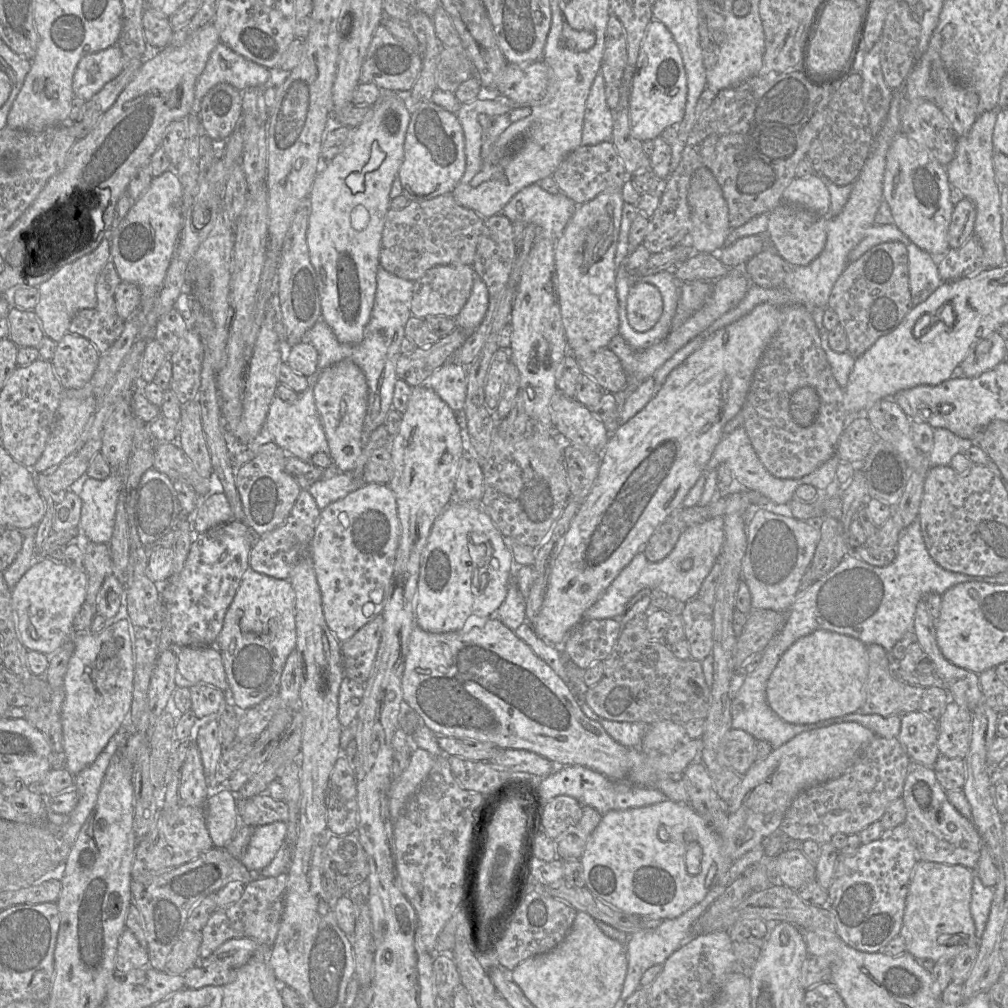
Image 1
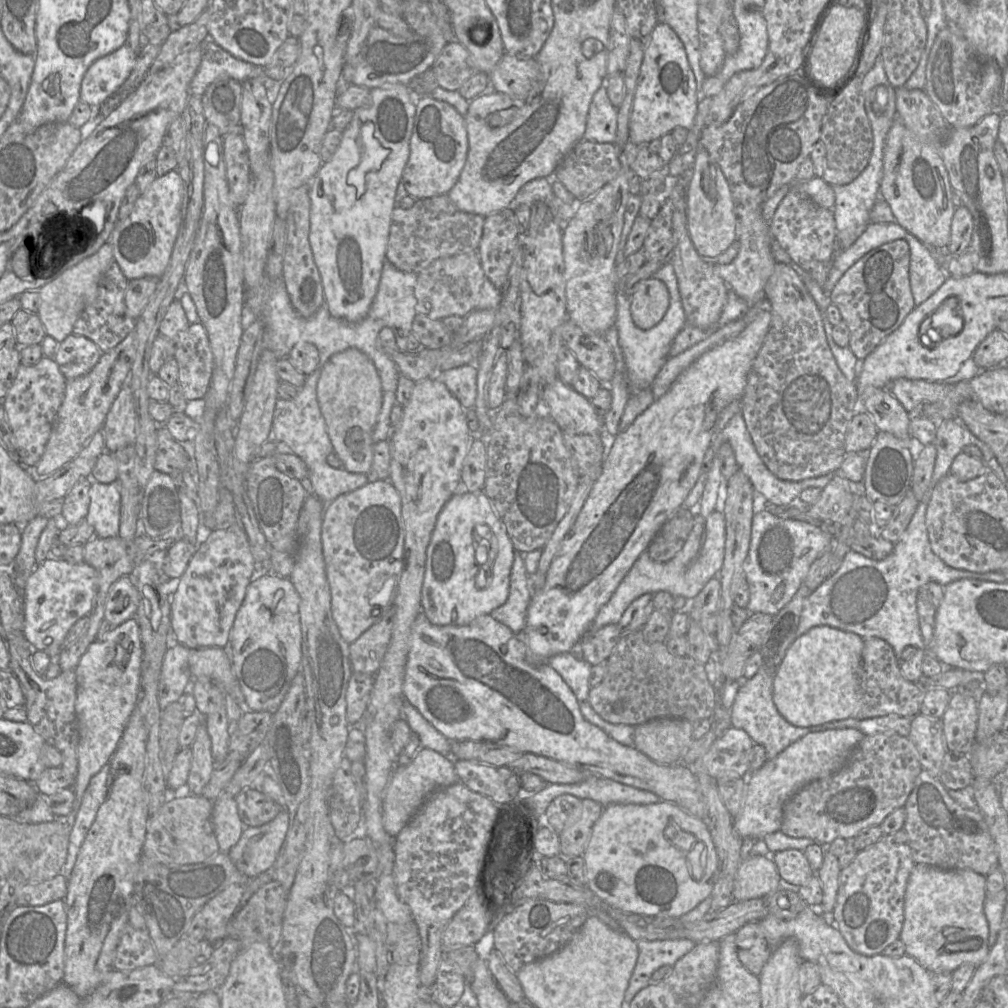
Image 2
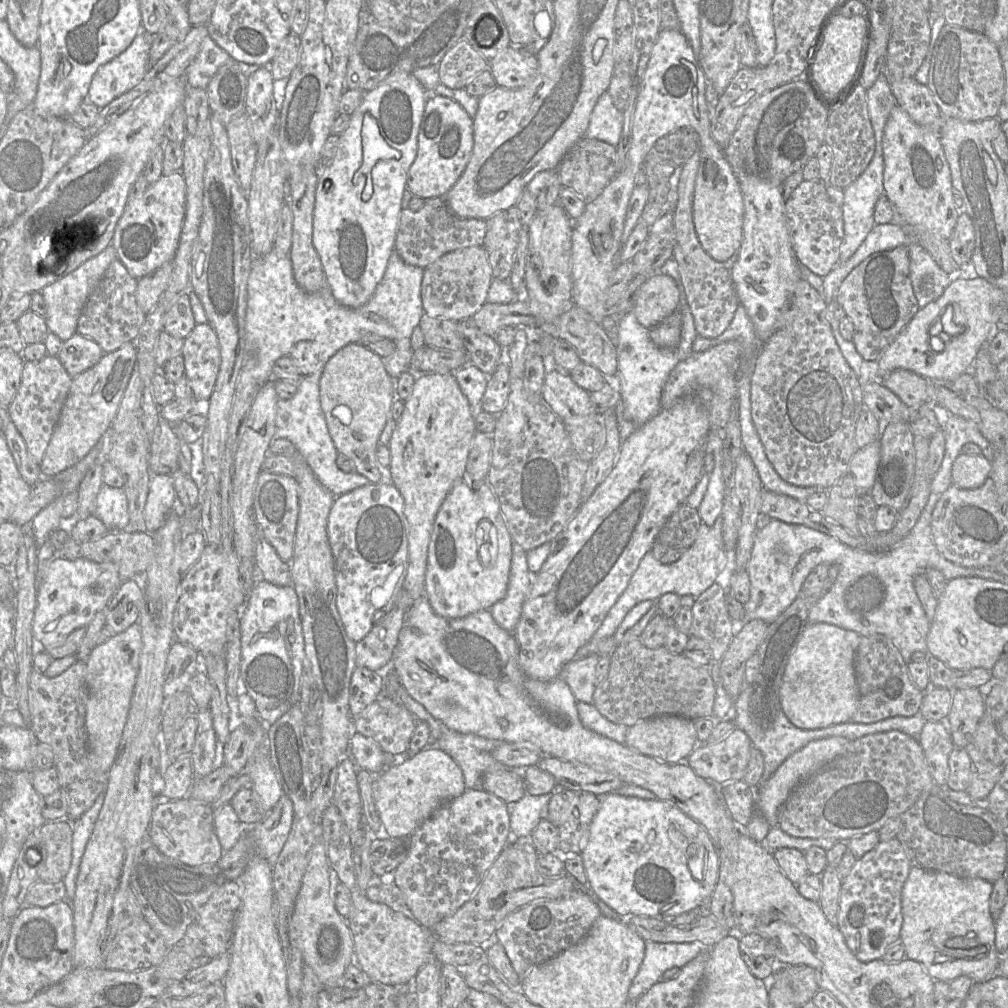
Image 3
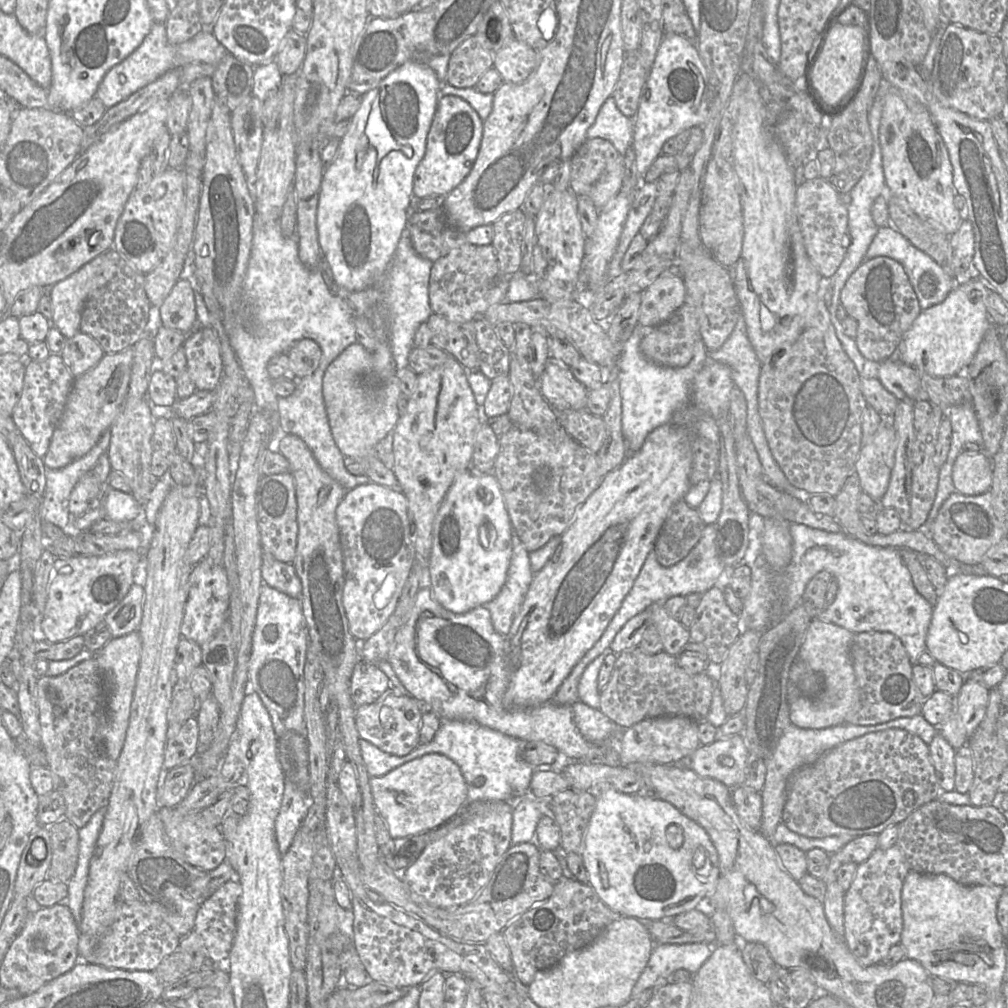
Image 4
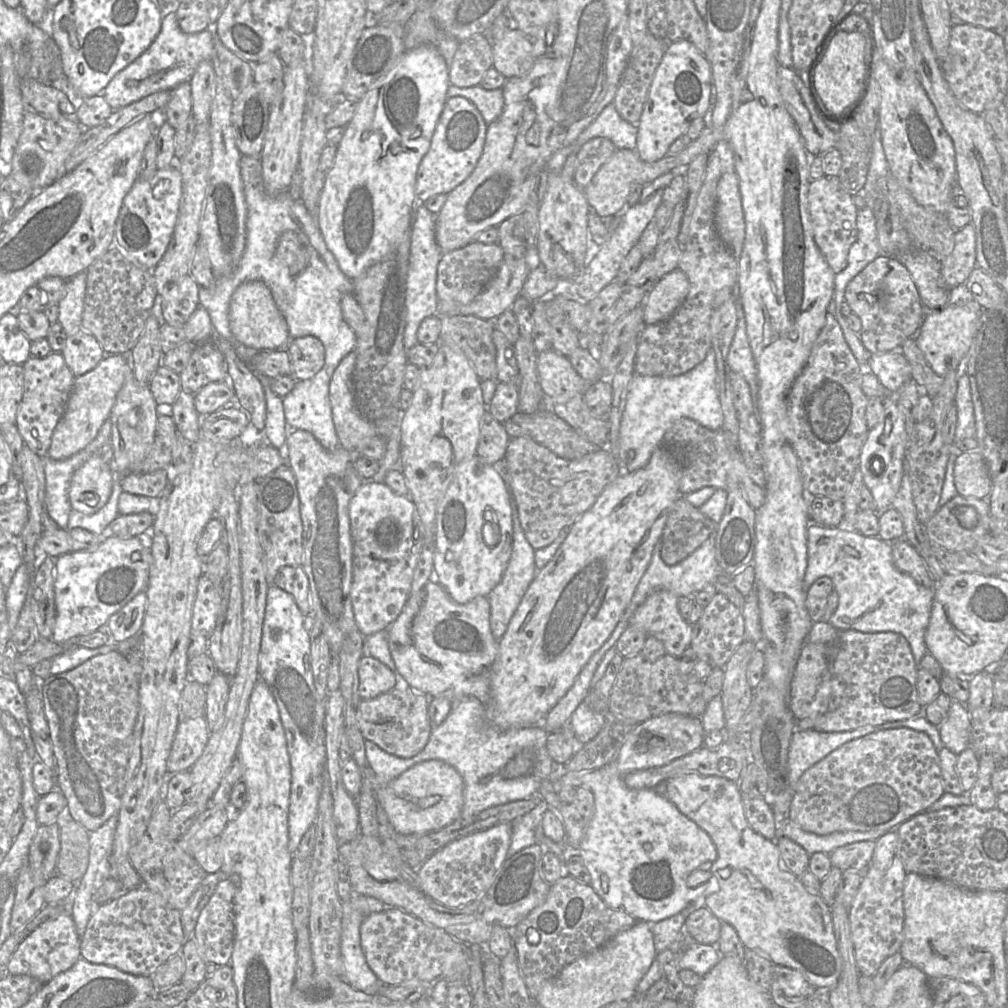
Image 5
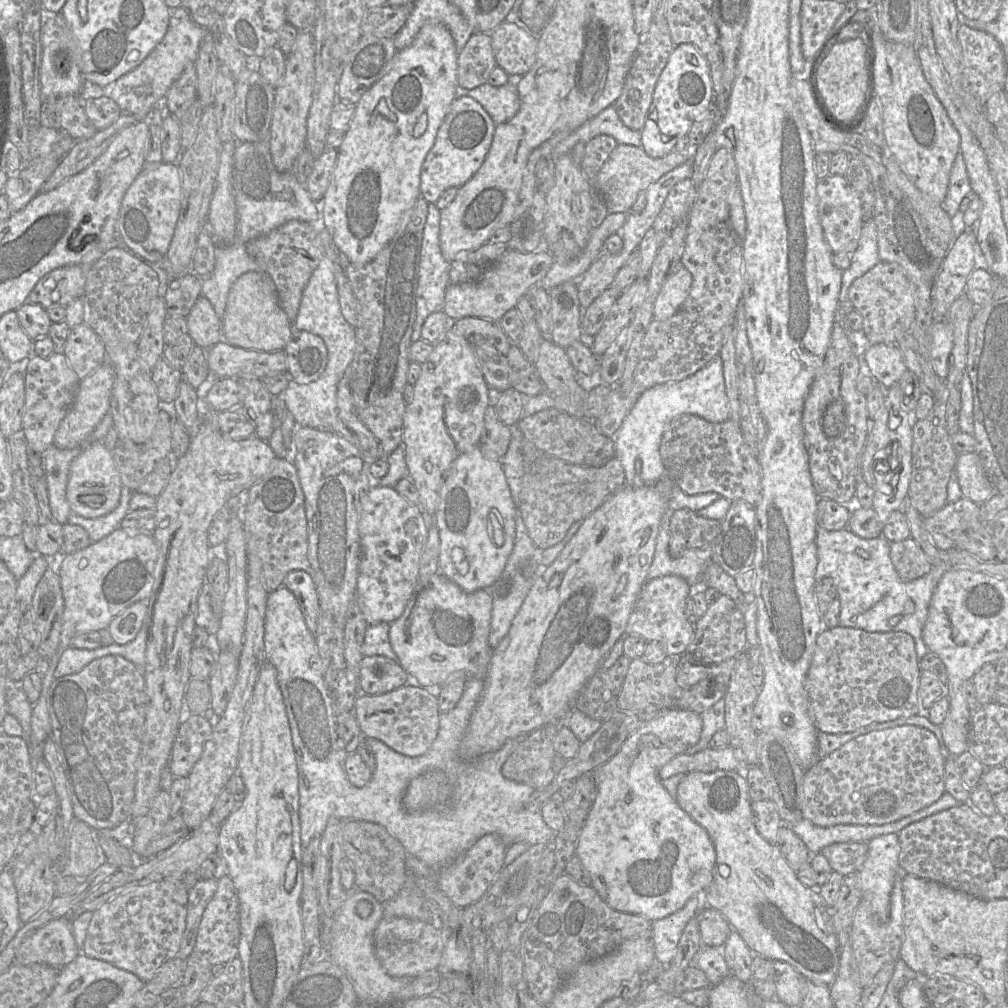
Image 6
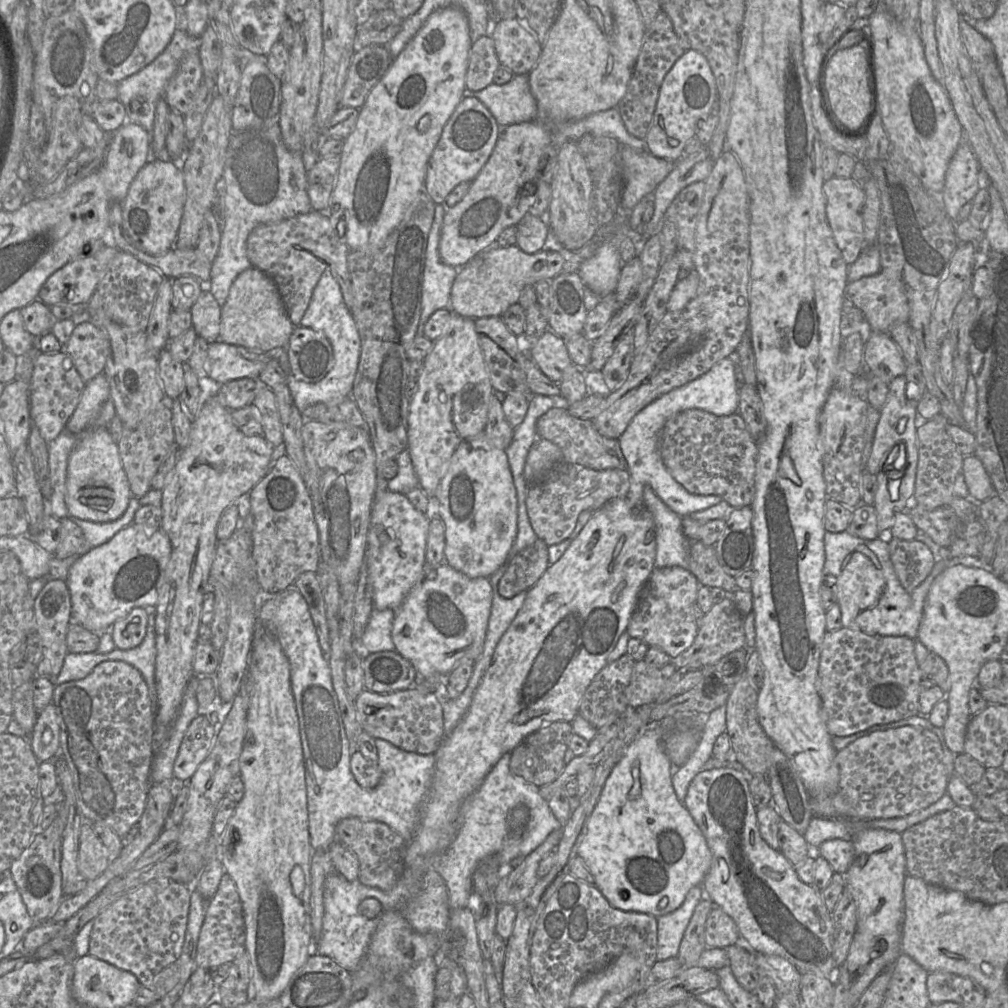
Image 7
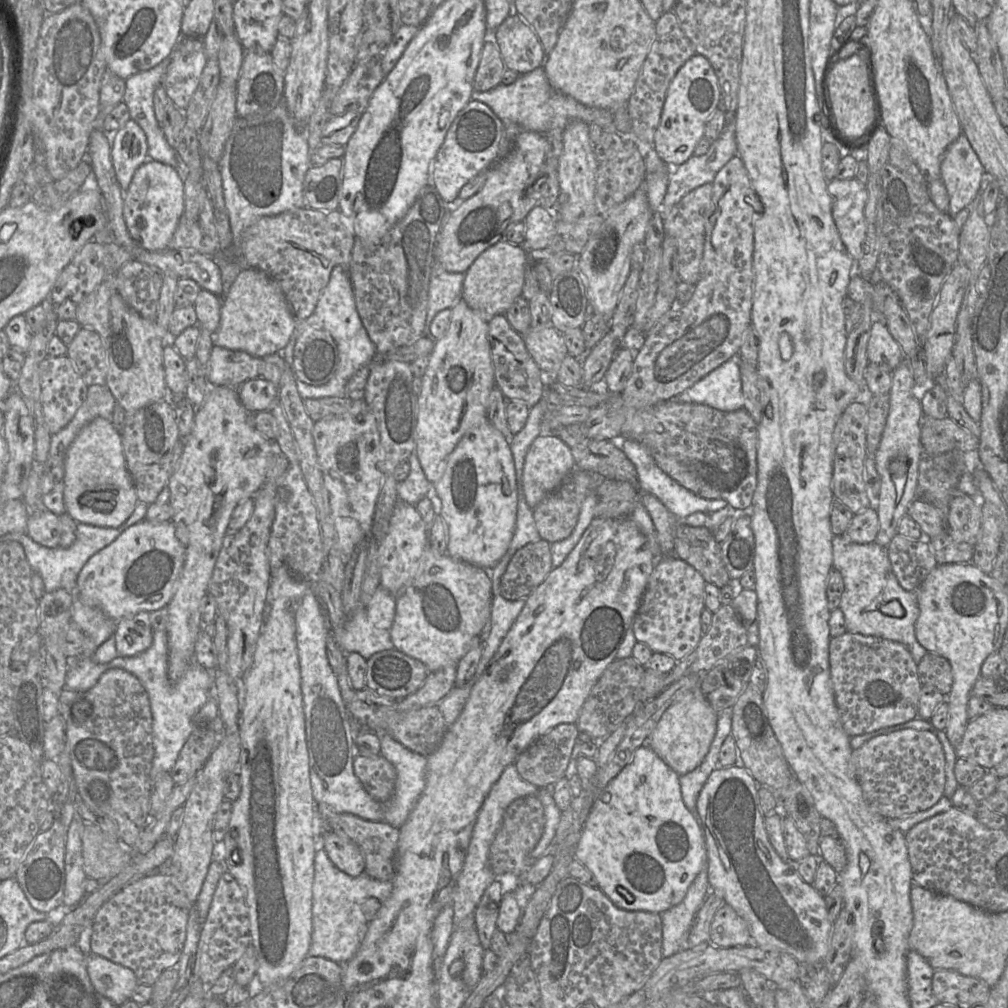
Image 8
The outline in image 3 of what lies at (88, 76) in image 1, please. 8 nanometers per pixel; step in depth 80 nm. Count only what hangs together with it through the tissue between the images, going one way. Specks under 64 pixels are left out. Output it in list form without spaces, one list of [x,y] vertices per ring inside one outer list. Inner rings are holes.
[[[146,32],[138,33],[126,50],[100,66],[92,78],[86,100],[102,109],[138,85],[151,66],[151,37]]]

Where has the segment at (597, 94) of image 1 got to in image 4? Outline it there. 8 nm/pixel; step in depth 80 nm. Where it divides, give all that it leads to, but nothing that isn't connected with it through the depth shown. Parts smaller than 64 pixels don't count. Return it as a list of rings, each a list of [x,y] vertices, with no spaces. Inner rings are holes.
[[[612,95],[605,100],[588,128],[586,138],[608,140],[620,155],[625,155],[633,141],[633,120],[626,117],[616,106]]]

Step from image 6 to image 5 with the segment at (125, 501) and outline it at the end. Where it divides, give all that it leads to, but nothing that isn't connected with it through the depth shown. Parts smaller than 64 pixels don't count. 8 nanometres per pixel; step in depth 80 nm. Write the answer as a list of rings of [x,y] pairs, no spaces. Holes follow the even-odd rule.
[[[116,477],[113,482],[111,496],[108,502],[97,513],[92,515],[84,515],[72,510],[68,521],[68,530],[73,528],[83,528],[93,534],[106,536],[106,530],[109,524],[118,516],[118,499],[123,492],[120,477]]]

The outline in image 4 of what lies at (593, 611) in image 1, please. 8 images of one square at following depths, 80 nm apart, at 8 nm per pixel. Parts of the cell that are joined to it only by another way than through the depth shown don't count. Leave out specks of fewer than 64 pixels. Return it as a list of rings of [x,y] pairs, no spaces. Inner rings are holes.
[[[717,522],[715,524],[706,525],[698,543],[692,548],[689,554],[670,567],[662,566],[657,560],[657,555],[653,550],[649,552],[639,575],[631,590],[624,598],[619,610],[611,619],[601,638],[586,652],[560,685],[552,697],[554,703],[571,706],[576,701],[580,701],[578,698],[577,687],[585,668],[604,651],[611,651],[611,643],[629,619],[644,611],[654,603],[663,603],[666,599],[672,596],[685,597],[691,593],[705,593],[710,588],[719,584],[718,581],[721,581],[725,575],[726,566],[718,556],[716,538]]]

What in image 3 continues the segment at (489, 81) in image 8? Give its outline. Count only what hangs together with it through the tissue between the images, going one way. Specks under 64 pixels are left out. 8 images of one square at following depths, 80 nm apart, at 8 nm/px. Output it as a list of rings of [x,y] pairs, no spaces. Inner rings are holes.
[[[461,39],[438,64],[440,83],[451,89],[464,89],[472,78],[488,67],[489,61]]]

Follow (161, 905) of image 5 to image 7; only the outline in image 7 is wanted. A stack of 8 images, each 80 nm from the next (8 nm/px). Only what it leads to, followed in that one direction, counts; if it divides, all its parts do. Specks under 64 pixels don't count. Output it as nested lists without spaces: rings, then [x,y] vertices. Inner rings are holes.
[[[157,878],[116,899],[94,918],[88,955],[131,972],[140,985],[152,987],[155,977],[181,954],[191,886],[170,878]]]

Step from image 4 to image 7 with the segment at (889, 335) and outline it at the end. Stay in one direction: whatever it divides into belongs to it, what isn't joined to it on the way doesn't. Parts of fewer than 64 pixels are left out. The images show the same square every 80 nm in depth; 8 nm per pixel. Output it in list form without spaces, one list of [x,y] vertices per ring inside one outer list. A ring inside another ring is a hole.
[[[881,269],[875,275],[848,282],[845,297],[861,310],[871,331],[889,333],[892,327],[909,320],[910,308],[904,286],[897,274],[891,270]]]

